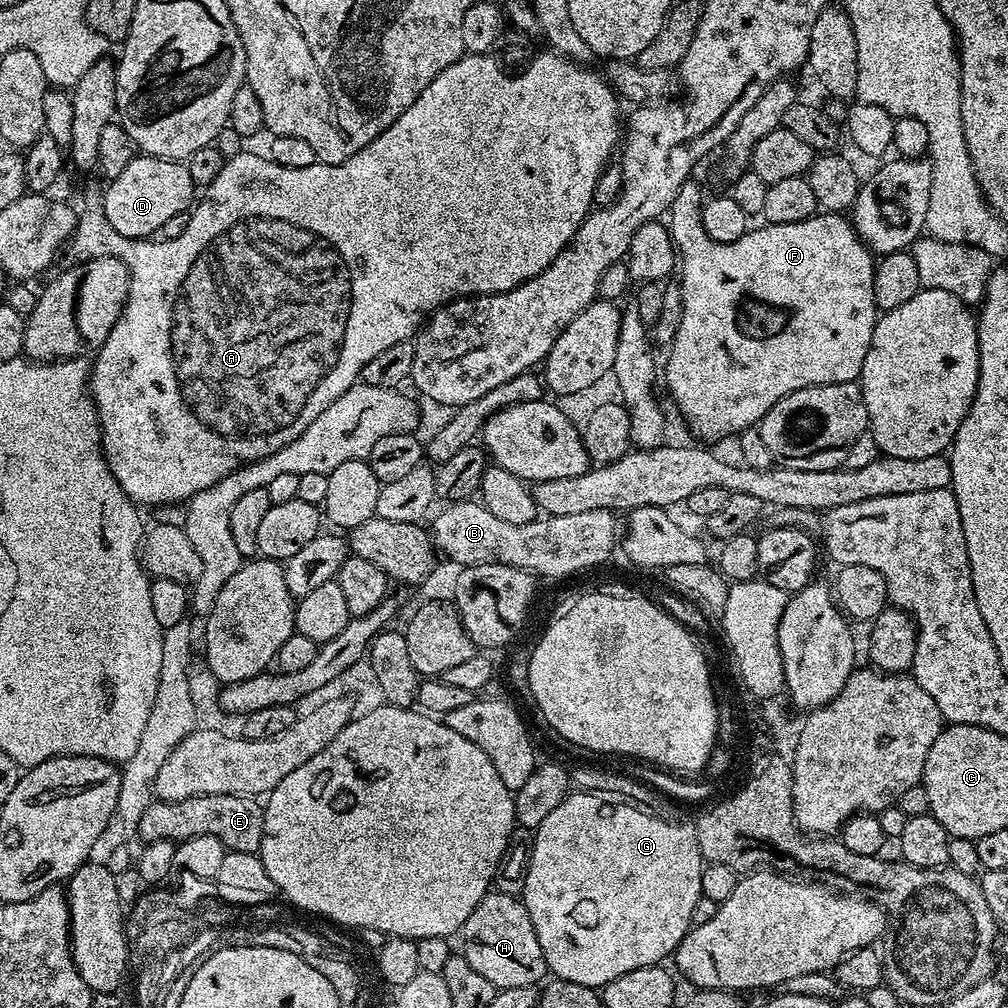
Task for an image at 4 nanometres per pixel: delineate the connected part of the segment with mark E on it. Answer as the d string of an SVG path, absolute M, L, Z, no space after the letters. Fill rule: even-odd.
M206 794L178 802L156 800L146 814L142 814L142 822L135 831L140 833L140 839L144 842L179 842L210 834L222 841L227 851L259 853L264 837L264 804L255 796L234 794Z

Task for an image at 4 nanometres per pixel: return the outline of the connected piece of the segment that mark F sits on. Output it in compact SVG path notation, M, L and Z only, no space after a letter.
M690 178L683 184L678 190L678 198L674 198L672 207L670 209L670 215L667 217L666 223L668 225L668 231L672 234L672 240L676 244L676 250L679 259L682 263L678 268L678 277L680 276L682 282L680 282L680 289L683 294L682 304L682 322L678 322L678 330L674 334L668 352L668 365L663 365L662 368L662 380L668 383L668 392L672 395L672 400L676 403L678 411L684 415L684 420L701 436L704 440L720 440L723 436L735 437L737 434L744 432L747 428L759 425L760 420L773 406L775 406L779 400L786 398L786 394L790 394L794 390L802 390L803 388L809 388L810 386L818 386L819 384L851 384L857 379L862 370L862 362L866 362L866 350L870 350L870 338L874 334L874 326L878 319L878 309L874 302L874 270L876 269L876 260L874 254L860 239L856 229L852 227L851 219L847 215L837 214L834 212L821 211L815 216L806 218L802 222L786 222L785 224L769 224L765 223L764 228L753 227L751 230L745 232L742 238L738 238L734 242L714 242L714 238L710 238L710 234L706 234L706 226L702 226L702 205L706 199L706 193L700 189L700 184L696 181L696 178Z

